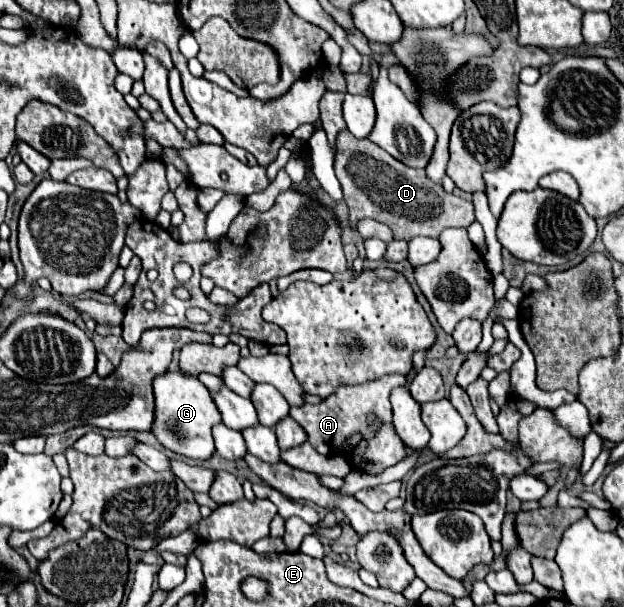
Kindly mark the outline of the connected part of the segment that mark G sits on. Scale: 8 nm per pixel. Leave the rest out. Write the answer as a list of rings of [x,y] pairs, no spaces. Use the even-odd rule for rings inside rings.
[[[165,371],[153,379],[153,393],[155,393],[155,423],[153,435],[159,443],[179,455],[205,461],[215,453],[215,443],[211,429],[213,425],[221,423],[221,415],[213,405],[211,393],[207,387],[193,375],[183,371]]]

